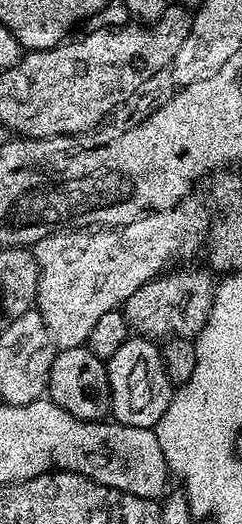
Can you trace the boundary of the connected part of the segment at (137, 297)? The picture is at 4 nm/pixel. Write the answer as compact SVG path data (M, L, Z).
M209 271L174 272L149 280L124 305L126 324L129 331L143 340L165 342L171 336L197 337L198 331L206 325L212 310L216 280Z

